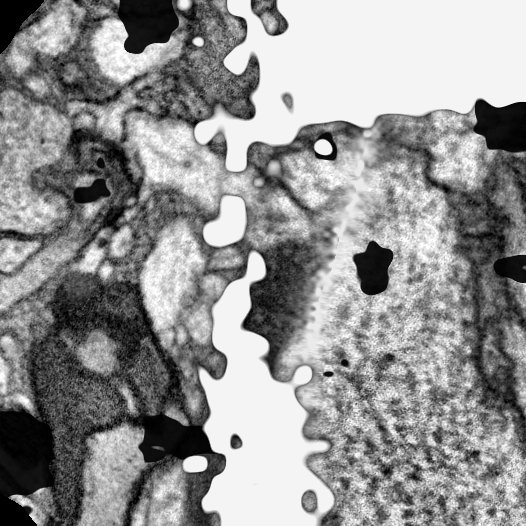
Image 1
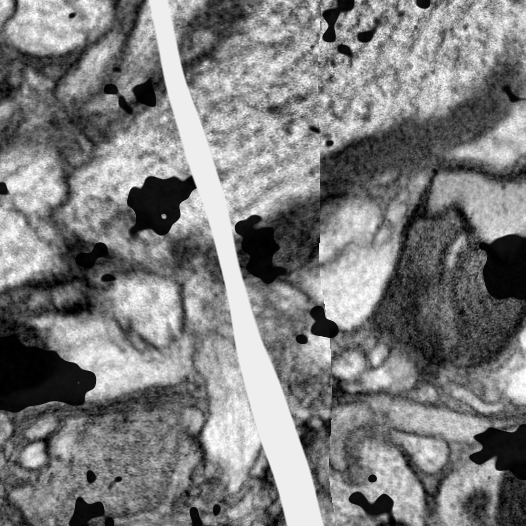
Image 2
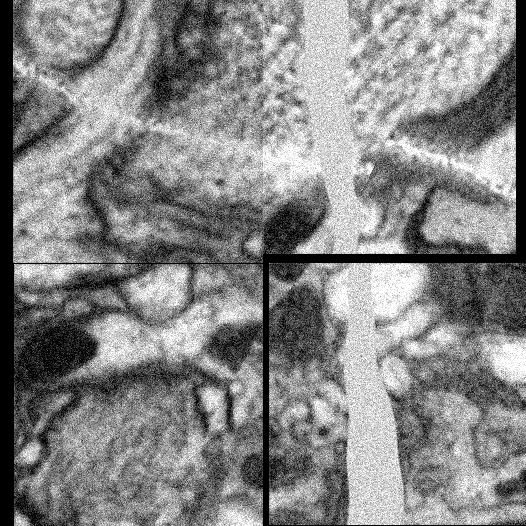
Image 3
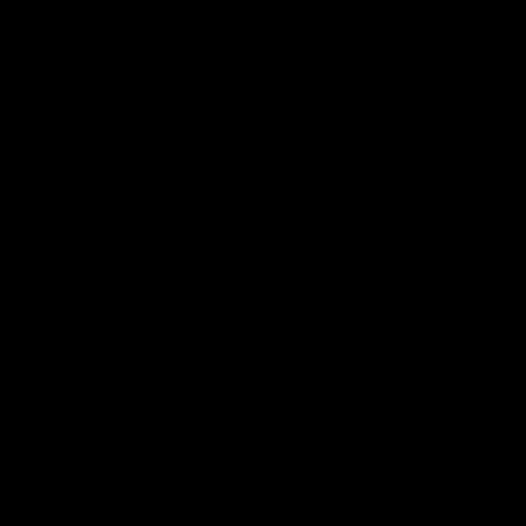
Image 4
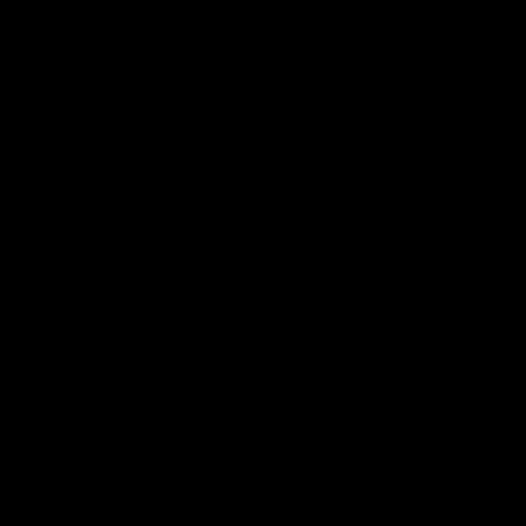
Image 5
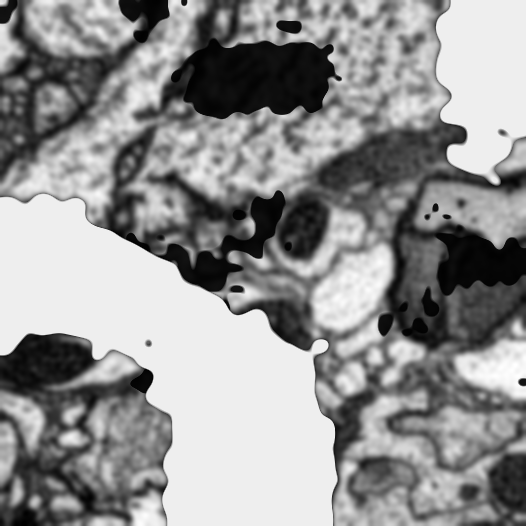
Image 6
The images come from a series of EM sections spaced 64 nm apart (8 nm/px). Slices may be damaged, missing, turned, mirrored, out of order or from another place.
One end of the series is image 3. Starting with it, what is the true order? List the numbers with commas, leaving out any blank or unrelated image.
3, 6, 2, 1

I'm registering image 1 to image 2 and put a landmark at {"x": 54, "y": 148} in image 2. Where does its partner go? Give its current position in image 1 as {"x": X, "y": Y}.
{"x": 479, "y": 201}

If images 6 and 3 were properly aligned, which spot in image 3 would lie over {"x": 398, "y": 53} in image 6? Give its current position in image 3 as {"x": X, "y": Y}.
{"x": 413, "y": 54}

